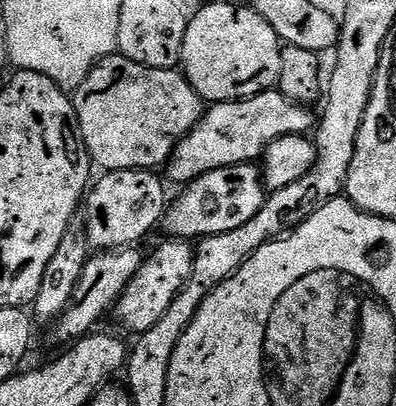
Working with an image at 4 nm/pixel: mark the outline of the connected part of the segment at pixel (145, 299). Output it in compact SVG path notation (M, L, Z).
M174 238L166 242L168 244L161 245L152 256L148 255L144 259L137 274L129 282L129 286L125 286L115 303L113 317L115 316L116 322L127 332L138 334L149 330L149 326L157 326L157 322L161 322L161 314L169 310L169 302L177 298L177 294L189 278L195 257L192 245L186 240Z

